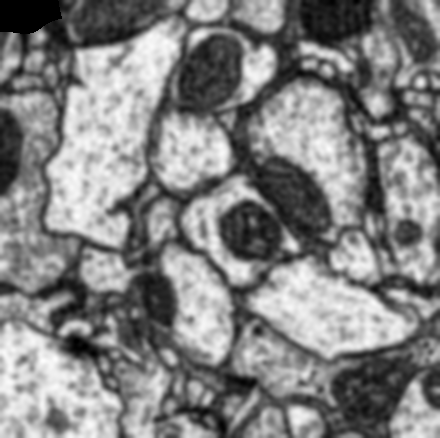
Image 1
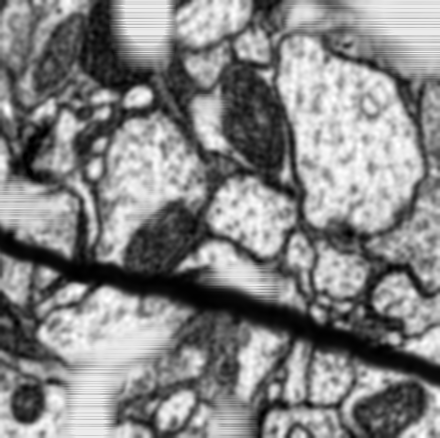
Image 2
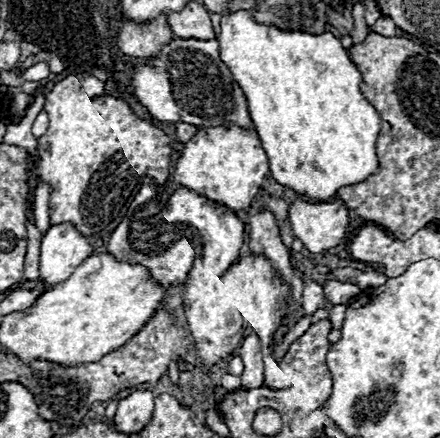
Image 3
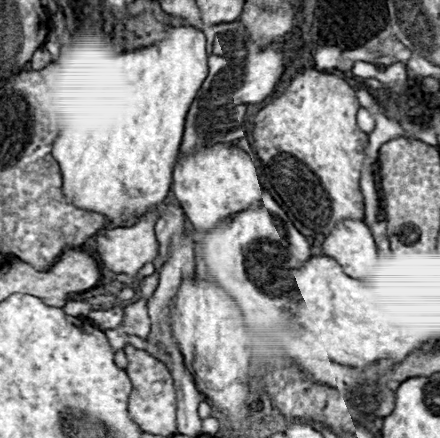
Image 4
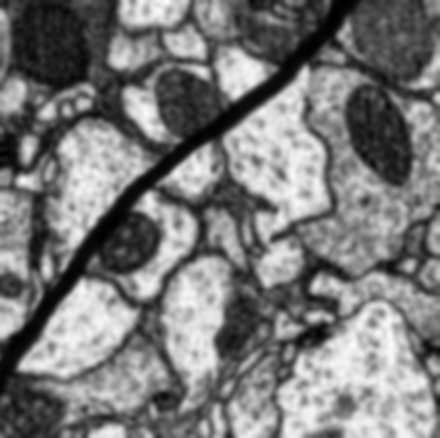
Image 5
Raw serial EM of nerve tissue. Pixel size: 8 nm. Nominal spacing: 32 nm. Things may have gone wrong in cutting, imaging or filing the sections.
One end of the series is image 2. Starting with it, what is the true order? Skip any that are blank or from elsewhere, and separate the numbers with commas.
2, 4, 3, 5, 1

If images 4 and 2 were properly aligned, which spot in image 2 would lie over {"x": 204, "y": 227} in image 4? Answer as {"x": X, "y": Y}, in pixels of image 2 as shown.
{"x": 265, "y": 256}

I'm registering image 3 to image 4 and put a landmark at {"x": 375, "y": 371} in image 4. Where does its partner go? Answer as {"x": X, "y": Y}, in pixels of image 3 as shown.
{"x": 52, "y": 373}

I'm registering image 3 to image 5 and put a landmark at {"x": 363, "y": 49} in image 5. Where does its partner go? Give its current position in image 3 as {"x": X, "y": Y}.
{"x": 411, "y": 18}

